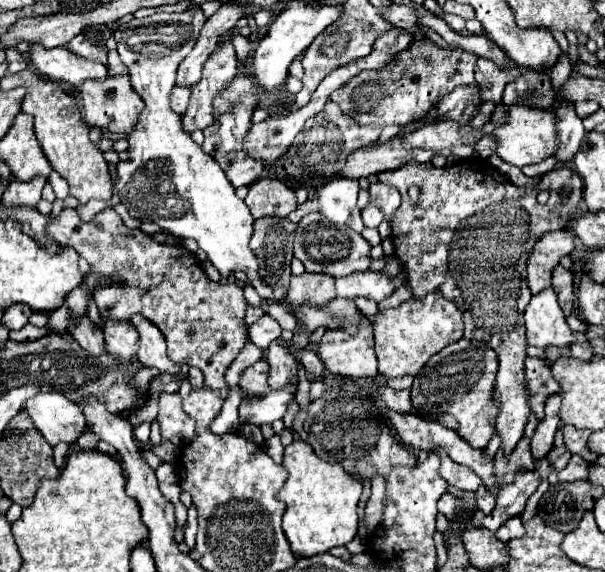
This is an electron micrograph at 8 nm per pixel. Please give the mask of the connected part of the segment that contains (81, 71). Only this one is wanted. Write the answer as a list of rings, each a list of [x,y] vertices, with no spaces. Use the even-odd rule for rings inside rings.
[[[32,45],[30,51],[32,65],[38,73],[48,77],[50,81],[60,81],[68,87],[80,87],[82,81],[106,81],[108,73],[102,63],[90,63],[86,59],[78,59],[76,55],[70,55],[66,47],[62,49],[44,49],[38,45]]]

